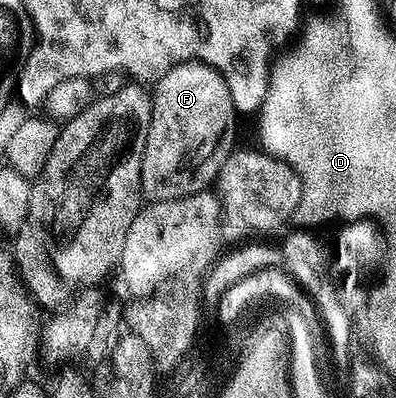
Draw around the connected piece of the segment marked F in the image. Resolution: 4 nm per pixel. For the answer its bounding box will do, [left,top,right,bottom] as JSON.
[141,62,239,203]

